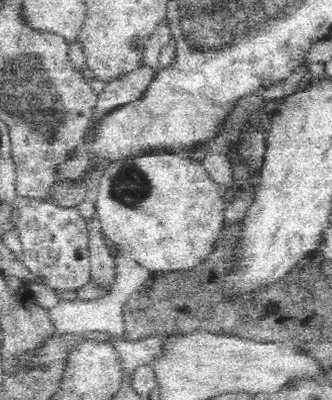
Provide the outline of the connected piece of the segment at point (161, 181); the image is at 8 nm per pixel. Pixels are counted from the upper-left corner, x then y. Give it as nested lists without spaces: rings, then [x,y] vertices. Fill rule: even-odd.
[[[166,151],[151,152],[143,154],[143,156],[110,162],[104,168],[97,191],[98,196],[95,203],[95,212],[101,222],[105,237],[115,242],[121,253],[130,256],[136,264],[140,264],[151,271],[184,271],[198,266],[212,252],[212,248],[214,248],[214,244],[216,244],[216,240],[218,240],[220,232],[222,232],[225,206],[221,194],[221,184],[212,180],[209,172],[202,166],[200,161],[193,160],[188,155],[184,156],[183,153],[178,151],[175,153]]]

